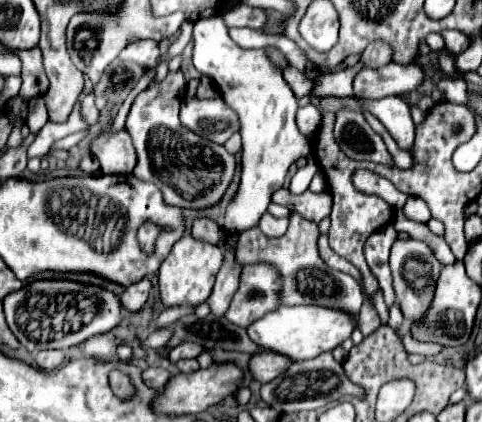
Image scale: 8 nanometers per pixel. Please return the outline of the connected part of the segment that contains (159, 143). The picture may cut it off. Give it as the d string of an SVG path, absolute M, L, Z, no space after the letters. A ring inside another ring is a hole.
M181 69L169 71L163 81L153 79L149 87L135 97L125 127L137 151L133 175L141 181L155 183L169 205L203 209L223 197L235 171L235 157L223 145L205 143L205 139L181 125L179 103L185 99L185 85L187 81Z

